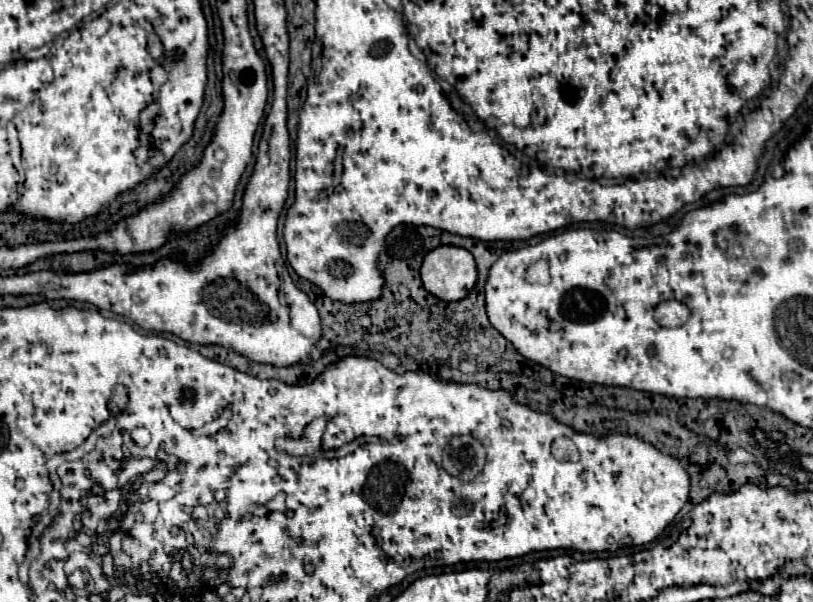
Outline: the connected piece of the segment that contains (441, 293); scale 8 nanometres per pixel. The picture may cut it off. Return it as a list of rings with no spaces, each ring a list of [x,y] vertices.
[[[442,245],[430,251],[422,263],[424,289],[442,301],[460,301],[476,285],[478,271],[470,251]]]

